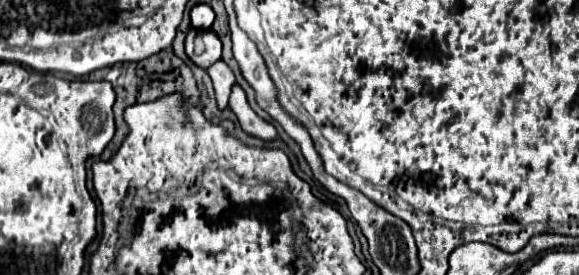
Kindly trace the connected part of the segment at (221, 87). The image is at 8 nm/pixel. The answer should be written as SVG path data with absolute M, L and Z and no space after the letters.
M214 61L210 67L208 67L208 75L214 83L214 91L216 91L216 101L218 101L218 107L220 109L226 109L228 107L228 97L230 97L230 89L234 85L234 73L232 69L222 61Z

